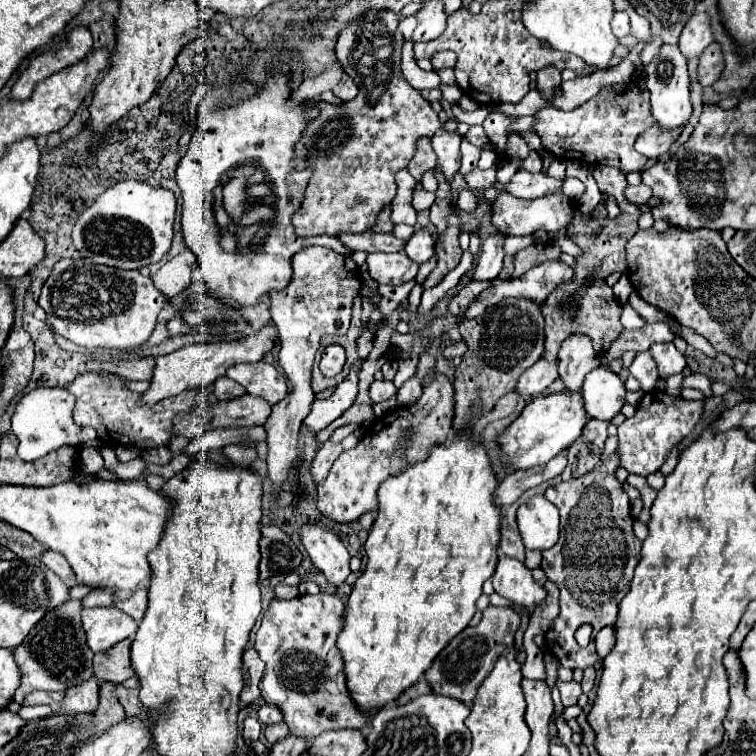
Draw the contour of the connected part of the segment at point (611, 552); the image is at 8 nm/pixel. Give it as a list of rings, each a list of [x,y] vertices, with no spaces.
[[[613,452],[607,464],[599,462],[593,472],[577,480],[555,484],[545,492],[545,498],[561,512],[559,542],[543,552],[541,562],[547,578],[553,580],[561,590],[561,612],[547,630],[545,640],[549,652],[555,654],[559,664],[569,670],[585,670],[587,666],[595,666],[599,660],[595,642],[591,640],[591,646],[579,648],[573,634],[579,624],[585,622],[593,626],[593,634],[597,634],[607,624],[615,624],[619,616],[619,604],[631,588],[633,572],[639,562],[641,540],[633,534],[629,496],[615,478],[617,468],[617,452]]]

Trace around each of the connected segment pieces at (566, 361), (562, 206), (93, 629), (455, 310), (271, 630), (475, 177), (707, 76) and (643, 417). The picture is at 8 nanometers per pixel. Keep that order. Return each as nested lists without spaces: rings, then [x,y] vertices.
[[[571,334],[559,350],[559,376],[565,382],[565,390],[579,392],[585,376],[601,366],[599,354],[591,346],[591,338],[585,334]]]
[[[501,192],[497,196],[497,200],[493,202],[493,224],[495,224],[495,228],[499,232],[509,234],[509,236],[529,236],[539,228],[553,234],[553,232],[565,230],[571,224],[575,212],[577,212],[577,202],[573,202],[571,198],[567,198],[561,192],[541,196],[541,198],[533,198],[533,200],[515,198],[515,196],[507,194],[507,192]]]
[[[115,606],[83,610],[81,618],[87,644],[93,652],[103,652],[137,632],[137,622]]]
[[[467,282],[449,302],[449,312],[451,314],[463,314],[467,304],[481,292],[487,288],[487,282]]]
[[[319,592],[315,596],[299,594],[291,600],[273,598],[269,602],[269,608],[265,610],[261,626],[257,630],[255,650],[259,652],[261,660],[267,664],[263,680],[259,684],[261,696],[267,704],[277,706],[281,710],[283,722],[287,724],[287,728],[293,736],[305,738],[309,742],[327,730],[341,730],[341,728],[359,730],[373,716],[373,712],[359,710],[359,706],[353,702],[349,688],[347,688],[347,680],[345,680],[345,672],[343,672],[345,662],[337,648],[337,636],[343,630],[343,612],[345,612],[345,604],[335,594],[325,594],[325,592]]]
[[[491,166],[489,170],[475,168],[465,176],[465,182],[471,190],[475,190],[475,194],[479,198],[485,198],[485,190],[493,188],[493,184],[495,184],[495,174],[497,174],[497,166]]]
[[[713,42],[699,58],[699,80],[701,86],[711,86],[719,80],[721,72],[725,68],[725,60],[723,60],[723,50],[719,42]]]
[[[663,390],[647,392],[643,396],[643,400],[639,402],[635,416],[627,418],[619,426],[619,446],[617,446],[617,452],[619,452],[621,466],[627,472],[635,472],[639,476],[649,476],[651,472],[657,472],[661,468],[667,452],[677,442],[681,442],[687,434],[691,434],[691,430],[699,422],[701,410],[703,410],[703,402],[675,398],[675,396],[669,396]]]

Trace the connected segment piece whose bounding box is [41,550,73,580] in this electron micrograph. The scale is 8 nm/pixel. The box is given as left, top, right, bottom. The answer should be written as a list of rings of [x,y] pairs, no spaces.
[[[45,550],[43,554],[41,554],[41,560],[53,570],[53,572],[57,572],[63,580],[69,580],[71,576],[73,576],[73,570],[69,568],[69,562],[65,560],[65,556],[61,556],[59,552],[53,552],[53,550]]]

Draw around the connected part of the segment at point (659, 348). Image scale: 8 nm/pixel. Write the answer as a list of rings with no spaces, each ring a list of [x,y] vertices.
[[[669,342],[669,344],[653,344],[649,350],[653,354],[653,360],[657,362],[659,376],[679,374],[687,364],[685,356],[675,348],[673,342]]]

